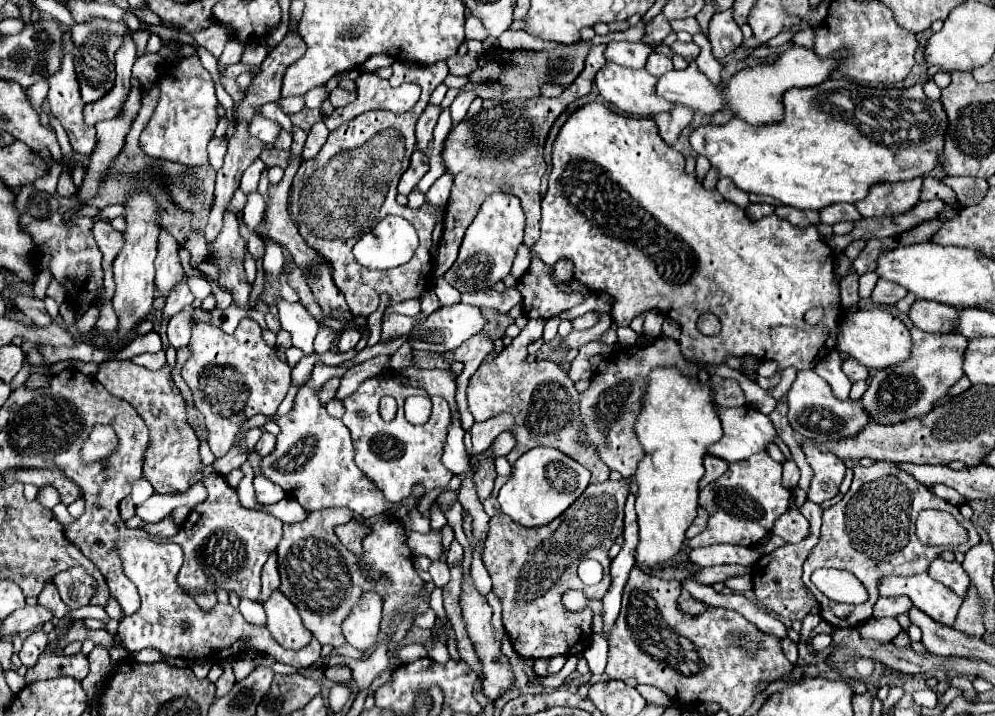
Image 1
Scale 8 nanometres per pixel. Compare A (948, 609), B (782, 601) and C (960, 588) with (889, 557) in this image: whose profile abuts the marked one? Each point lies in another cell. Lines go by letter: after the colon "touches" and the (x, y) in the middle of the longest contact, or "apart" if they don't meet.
A: touches (897, 575)
B: touches (808, 556)
C: touches (930, 563)

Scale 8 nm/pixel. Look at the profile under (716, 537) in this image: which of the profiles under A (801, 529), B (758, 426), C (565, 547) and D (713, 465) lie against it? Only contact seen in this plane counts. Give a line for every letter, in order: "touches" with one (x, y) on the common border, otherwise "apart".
A: touches (776, 519)
B: touches (747, 457)
C: apart
D: touches (717, 477)

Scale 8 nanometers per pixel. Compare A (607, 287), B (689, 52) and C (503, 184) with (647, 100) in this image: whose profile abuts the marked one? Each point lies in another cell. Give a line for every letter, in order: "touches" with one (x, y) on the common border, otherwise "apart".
A: touches (636, 116)
B: apart
C: touches (596, 73)

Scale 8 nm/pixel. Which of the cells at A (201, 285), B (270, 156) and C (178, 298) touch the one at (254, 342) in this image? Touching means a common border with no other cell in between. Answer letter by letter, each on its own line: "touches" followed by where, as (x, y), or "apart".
A: apart
B: apart
C: apart

